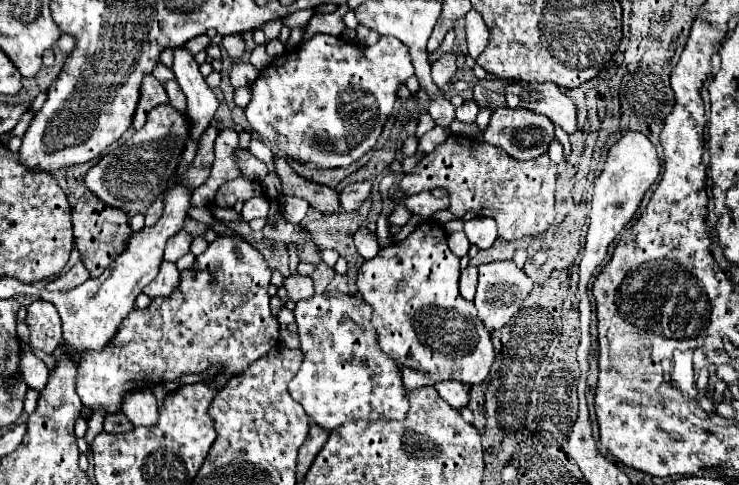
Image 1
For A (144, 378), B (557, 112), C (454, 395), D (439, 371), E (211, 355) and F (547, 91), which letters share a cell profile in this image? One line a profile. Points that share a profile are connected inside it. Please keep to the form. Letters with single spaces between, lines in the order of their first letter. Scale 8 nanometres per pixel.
A E
B F
C
D

